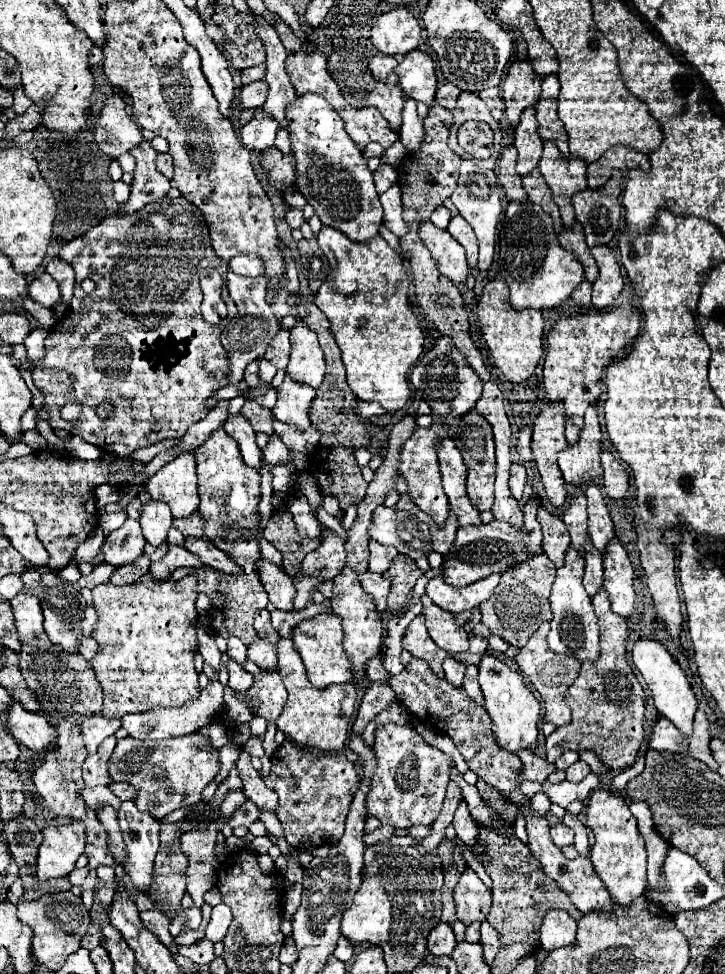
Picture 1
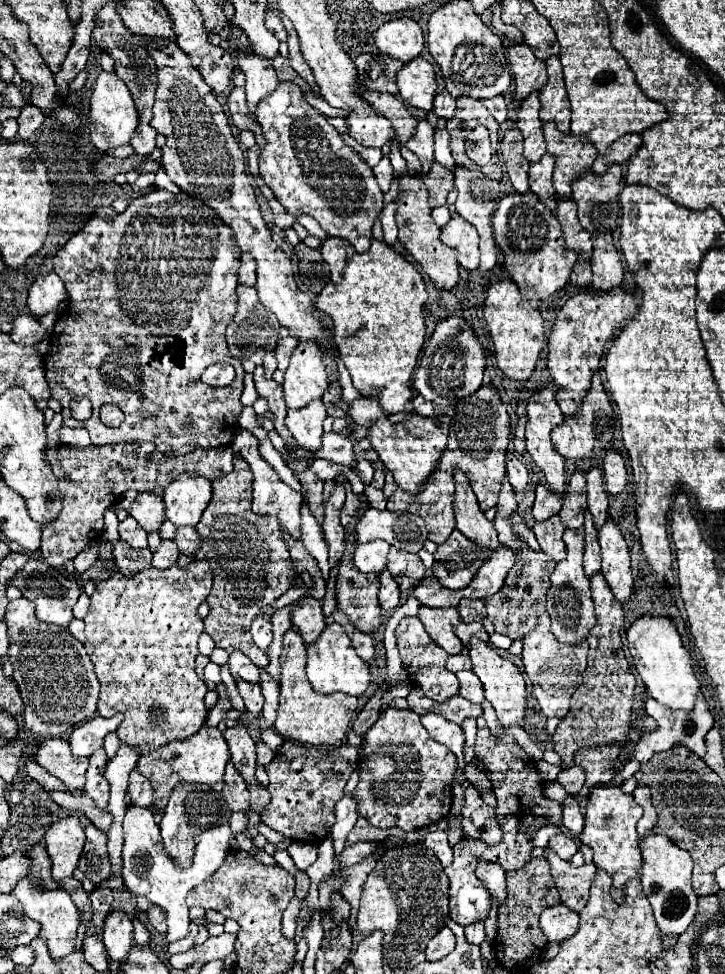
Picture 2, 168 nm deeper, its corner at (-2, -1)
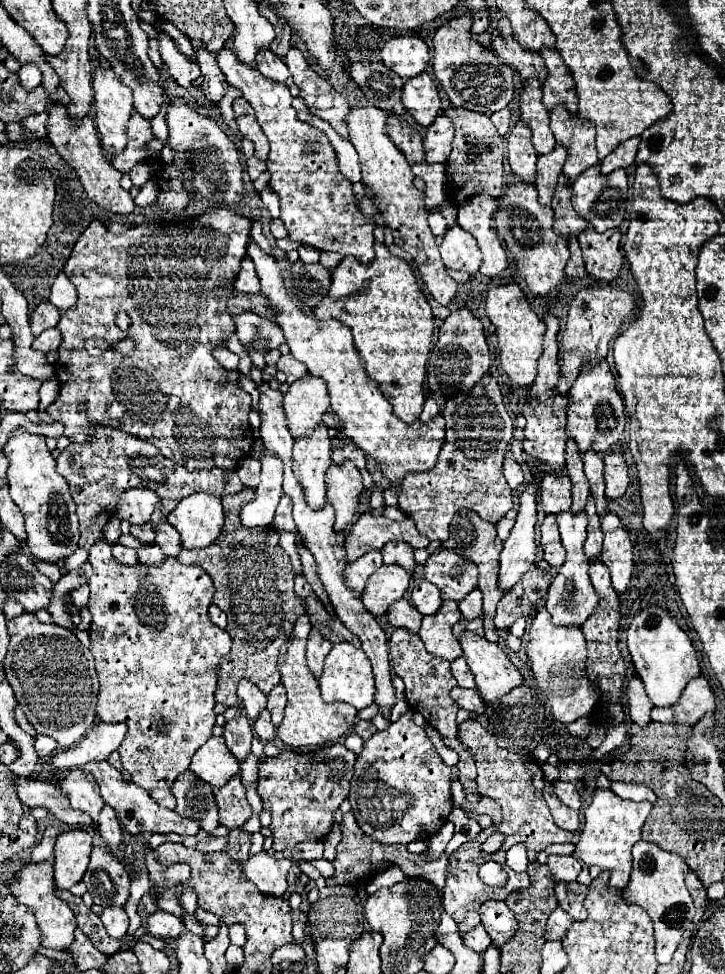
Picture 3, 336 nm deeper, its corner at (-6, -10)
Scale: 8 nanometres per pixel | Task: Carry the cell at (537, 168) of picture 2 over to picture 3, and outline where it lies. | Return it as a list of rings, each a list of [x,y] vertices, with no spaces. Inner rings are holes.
[[[558,144],[550,154],[538,156],[538,176],[534,184],[538,190],[538,200],[542,204],[550,204],[564,162],[566,162],[566,150],[562,150],[562,146]]]

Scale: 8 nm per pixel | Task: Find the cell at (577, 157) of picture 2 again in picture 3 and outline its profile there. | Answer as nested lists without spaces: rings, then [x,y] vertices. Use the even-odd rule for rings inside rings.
[[[556,106],[550,110],[550,128],[558,144],[568,150],[568,160],[564,164],[564,174],[572,184],[586,168],[598,162],[596,156],[596,130],[590,120],[580,120],[576,114],[568,112],[566,106]]]

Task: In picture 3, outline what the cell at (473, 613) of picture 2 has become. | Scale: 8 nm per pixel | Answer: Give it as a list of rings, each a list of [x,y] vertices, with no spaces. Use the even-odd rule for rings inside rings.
[[[474,588],[458,606],[460,606],[460,612],[466,620],[474,620],[474,618],[482,616],[482,592],[478,592]]]

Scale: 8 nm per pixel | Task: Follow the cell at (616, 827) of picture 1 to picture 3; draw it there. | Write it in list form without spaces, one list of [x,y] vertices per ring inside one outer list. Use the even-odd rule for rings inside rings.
[[[596,790],[592,804],[584,812],[584,826],[580,832],[580,842],[576,844],[576,858],[586,866],[600,866],[600,870],[610,872],[612,888],[626,888],[632,870],[632,846],[640,840],[640,830],[652,810],[650,802],[632,802],[618,798],[612,790]]]

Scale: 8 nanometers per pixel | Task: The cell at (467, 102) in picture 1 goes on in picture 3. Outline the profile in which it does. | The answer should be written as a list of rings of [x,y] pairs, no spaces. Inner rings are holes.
[[[448,108],[444,112],[446,118],[456,128],[452,154],[446,162],[446,196],[450,202],[462,204],[476,194],[488,194],[492,198],[502,196],[504,186],[504,166],[502,166],[502,152],[504,152],[504,138],[498,134],[494,124],[488,116],[480,112],[470,112],[466,108]]]

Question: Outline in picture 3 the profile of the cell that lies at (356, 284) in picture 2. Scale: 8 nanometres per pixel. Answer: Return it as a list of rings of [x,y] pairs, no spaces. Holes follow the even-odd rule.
[[[376,242],[375,249],[376,257],[370,266],[354,258],[340,262],[332,274],[330,292],[316,304],[314,316],[318,320],[340,320],[352,330],[354,344],[366,362],[366,374],[378,382],[394,414],[402,422],[412,424],[418,420],[426,400],[424,380],[426,360],[432,350],[434,316],[408,262],[392,256],[382,243]]]

